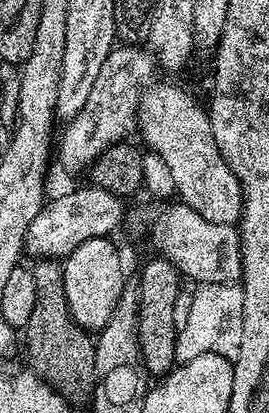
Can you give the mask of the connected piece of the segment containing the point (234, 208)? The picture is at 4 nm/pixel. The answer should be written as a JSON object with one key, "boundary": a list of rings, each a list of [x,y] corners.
{"boundary":[[[158,84],[140,102],[139,135],[144,135],[147,147],[165,159],[166,166],[170,166],[176,196],[183,204],[202,214],[202,218],[209,222],[235,225],[244,208],[244,191],[234,170],[230,170],[226,158],[222,158],[218,142],[214,142],[208,108],[201,107],[186,89],[176,84]]]}

